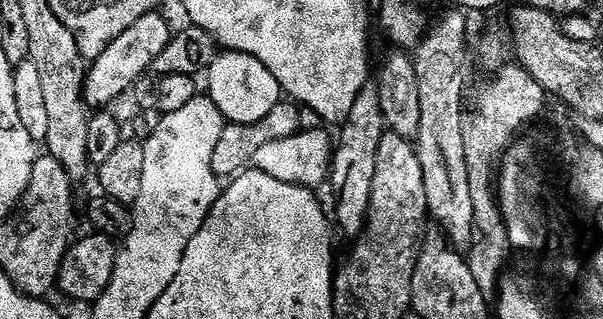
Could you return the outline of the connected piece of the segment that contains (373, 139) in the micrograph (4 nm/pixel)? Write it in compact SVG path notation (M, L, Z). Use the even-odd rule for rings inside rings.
M367 87L362 90L361 95L356 99L356 103L352 111L350 112L350 118L341 126L340 132L342 132L342 142L339 140L336 145L336 154L334 156L334 163L332 166L332 185L334 181L334 189L338 192L338 221L336 217L336 225L343 229L351 239L357 239L361 237L363 229L366 228L366 216L370 213L370 200L372 199L372 183L376 179L376 165L378 163L378 152L380 151L380 141L388 132L388 122L385 113L382 112L382 99L377 88Z

